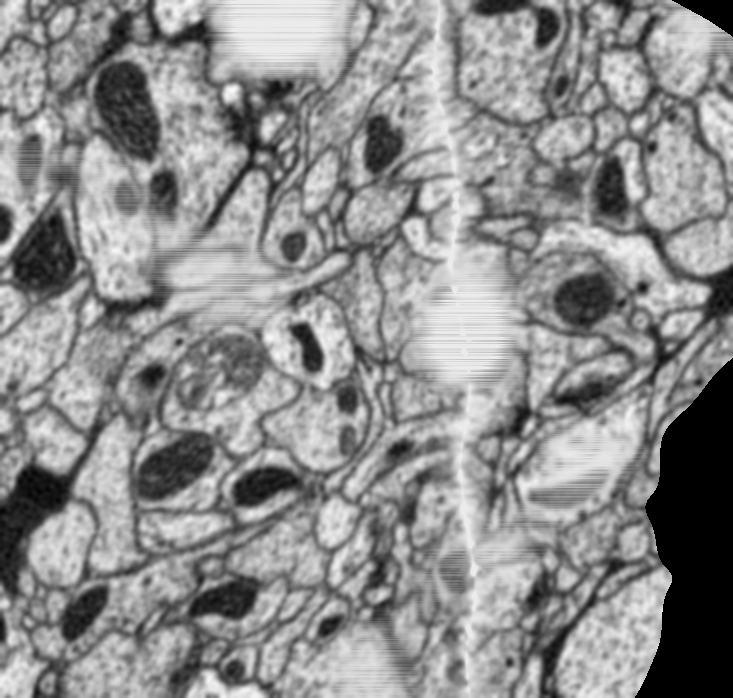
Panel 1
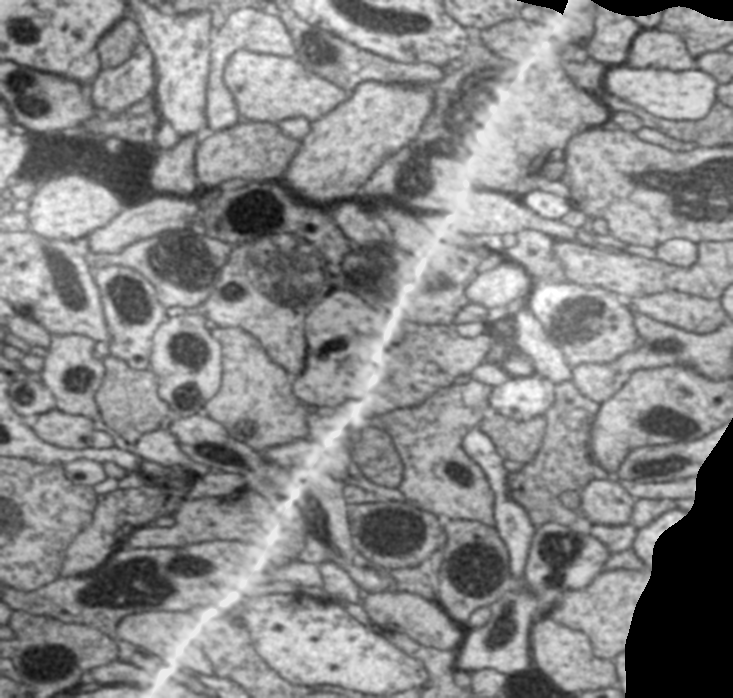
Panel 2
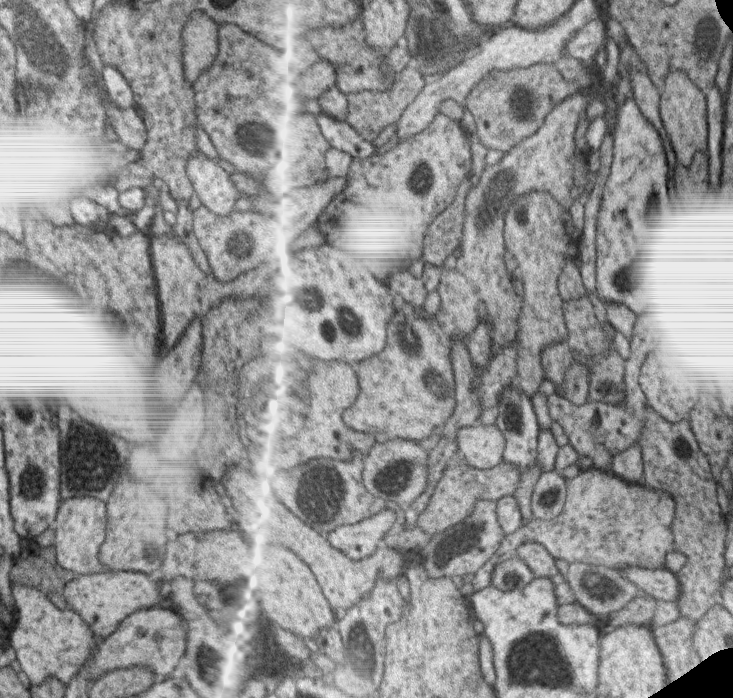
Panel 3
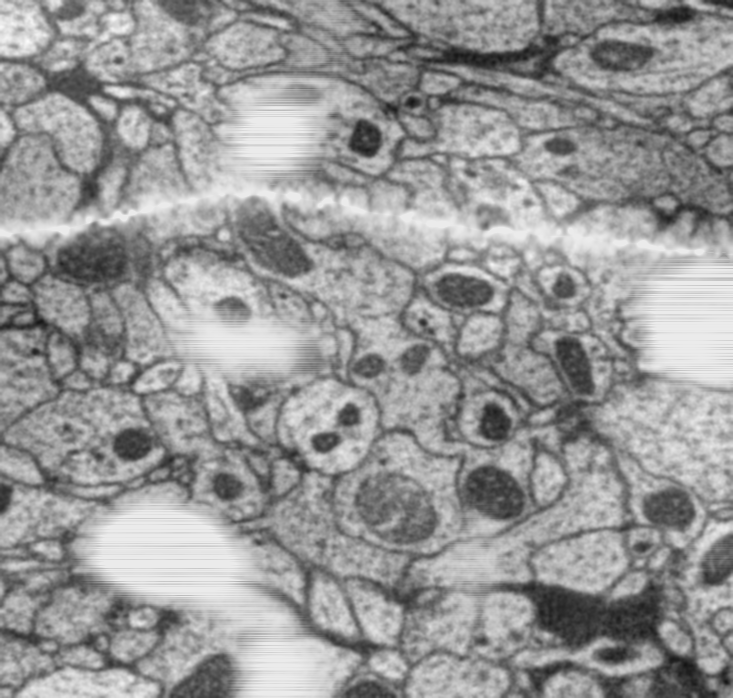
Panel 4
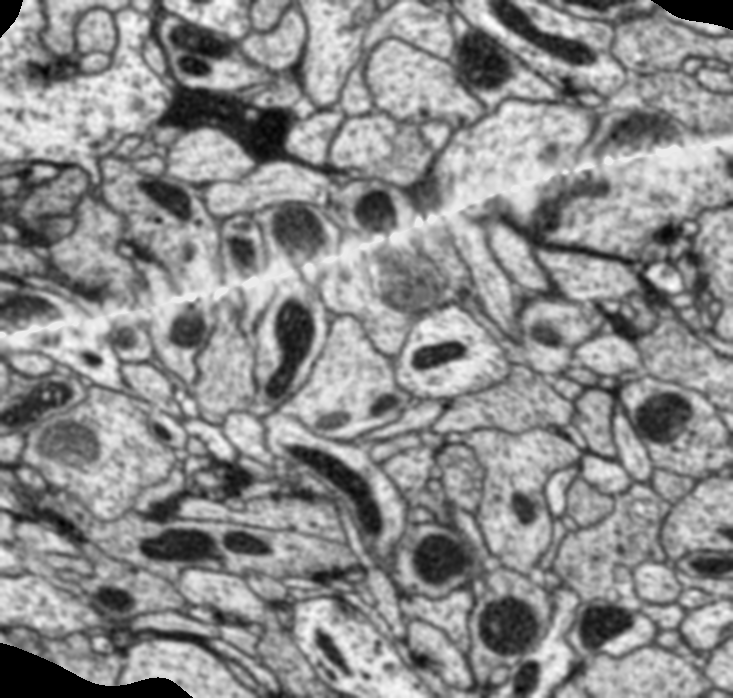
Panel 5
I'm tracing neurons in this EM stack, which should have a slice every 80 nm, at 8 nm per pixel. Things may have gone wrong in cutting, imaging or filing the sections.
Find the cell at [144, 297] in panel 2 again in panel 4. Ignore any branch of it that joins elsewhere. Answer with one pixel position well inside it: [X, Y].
[549, 480]

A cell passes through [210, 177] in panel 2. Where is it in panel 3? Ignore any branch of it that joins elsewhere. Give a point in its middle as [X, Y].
[193, 506]

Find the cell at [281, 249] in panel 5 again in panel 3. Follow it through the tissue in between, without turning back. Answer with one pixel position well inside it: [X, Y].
[329, 493]

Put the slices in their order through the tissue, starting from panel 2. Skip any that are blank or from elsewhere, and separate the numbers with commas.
2, 5, 1, 3, 4

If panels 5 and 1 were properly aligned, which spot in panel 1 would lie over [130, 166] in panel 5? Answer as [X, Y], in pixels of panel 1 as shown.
[54, 631]

